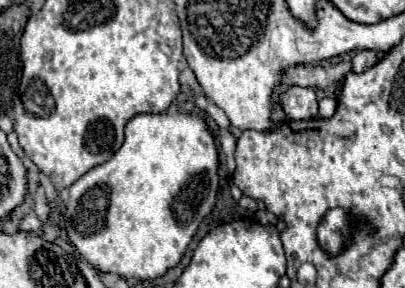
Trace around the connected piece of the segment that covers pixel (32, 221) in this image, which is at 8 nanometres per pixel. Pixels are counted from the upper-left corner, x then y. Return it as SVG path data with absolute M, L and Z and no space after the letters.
M29 214L29 216L25 216L23 220L21 220L21 224L19 224L19 228L21 230L31 230L31 232L35 232L35 234L39 234L41 236L41 222L39 222L39 218L35 216L35 214Z

